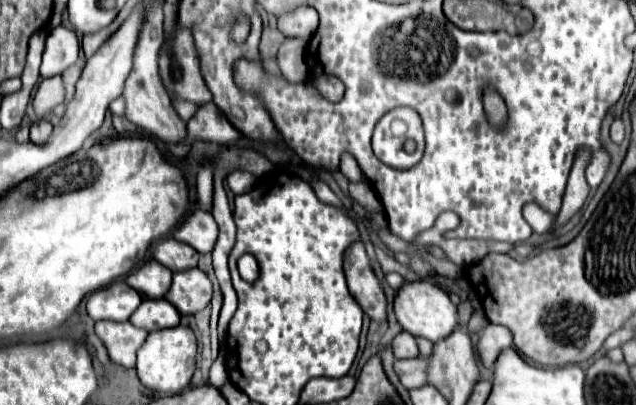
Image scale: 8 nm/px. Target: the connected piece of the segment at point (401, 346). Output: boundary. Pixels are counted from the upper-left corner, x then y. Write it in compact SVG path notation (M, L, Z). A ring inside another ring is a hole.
M401 331L399 335L395 335L395 339L391 341L391 347L393 347L395 359L411 359L411 357L419 357L419 349L417 349L415 337L409 335L407 331Z

